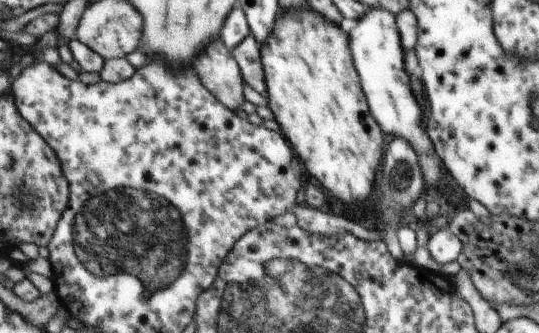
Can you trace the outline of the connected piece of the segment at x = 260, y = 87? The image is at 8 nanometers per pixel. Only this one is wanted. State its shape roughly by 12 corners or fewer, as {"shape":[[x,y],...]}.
{"shape":[[249,35],[231,53],[245,84],[266,96],[260,44]]}

